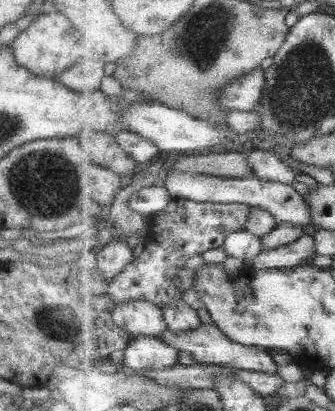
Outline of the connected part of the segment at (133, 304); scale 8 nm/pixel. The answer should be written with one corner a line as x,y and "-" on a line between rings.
145,299
118,303
114,321
133,338
141,335
161,338
161,334
168,330
163,309

